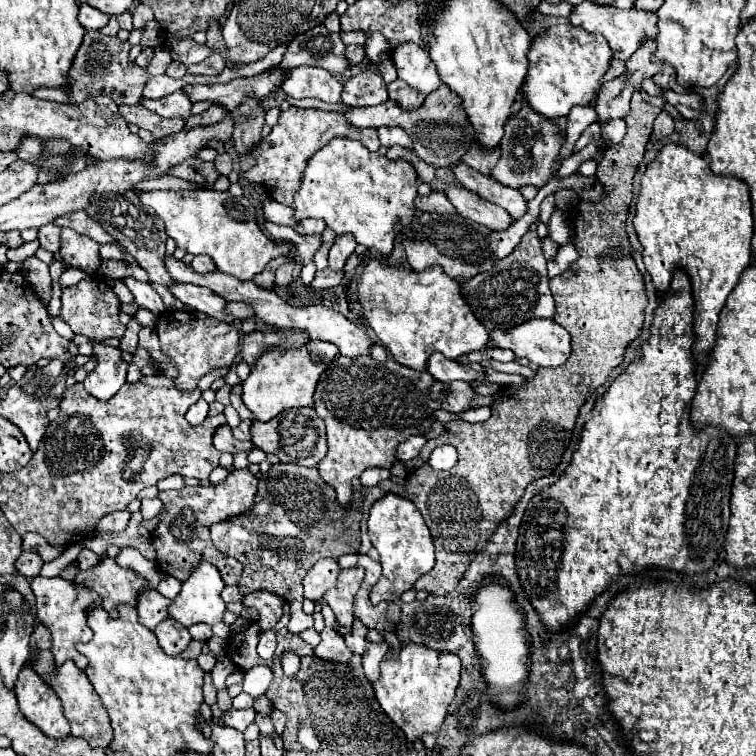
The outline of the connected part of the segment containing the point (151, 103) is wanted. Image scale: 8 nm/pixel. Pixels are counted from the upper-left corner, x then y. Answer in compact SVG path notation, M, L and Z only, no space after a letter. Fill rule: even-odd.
M175 91L171 95L165 95L161 99L141 99L141 103L161 115L161 117L181 117L181 119L187 119L191 117L191 99L187 95L183 95L183 91Z

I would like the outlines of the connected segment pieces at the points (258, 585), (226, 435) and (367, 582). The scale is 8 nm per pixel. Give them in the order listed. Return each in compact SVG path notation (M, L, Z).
M277 463L259 477L259 491L249 513L215 523L211 539L221 553L243 563L243 579L239 589L243 595L251 591L269 591L285 599L291 607L287 629L301 633L313 627L313 617L303 611L303 575L319 559L339 559L345 553L359 551L361 523L361 483L353 481L353 499L347 509L337 505L335 491L319 477L317 467L301 467Z
M227 423L219 425L217 431L213 433L213 445L215 449L219 451L229 451L229 453L237 453L237 451L251 451L253 449L253 443L251 441L237 441L233 439L233 433L231 433L231 427Z
M359 555L359 563L357 563L357 565L365 569L365 579L363 579L363 583L361 583L361 591L369 593L371 587L373 587L373 585L377 583L377 579L381 577L381 565L379 565L379 561L369 559L367 555Z

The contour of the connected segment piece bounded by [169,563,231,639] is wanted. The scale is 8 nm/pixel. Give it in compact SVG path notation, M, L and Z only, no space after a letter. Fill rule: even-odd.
M199 563L197 571L193 571L193 575L183 583L179 595L171 601L171 605L169 605L169 617L177 619L185 627L191 627L195 623L209 623L213 627L213 633L217 637L227 639L229 633L231 633L231 629L223 621L223 613L225 613L225 601L221 599L223 587L225 587L225 583L223 583L217 567L213 567L209 563Z

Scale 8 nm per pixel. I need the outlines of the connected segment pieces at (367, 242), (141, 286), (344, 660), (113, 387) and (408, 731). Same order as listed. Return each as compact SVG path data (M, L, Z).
M333 139L329 145L319 149L307 163L303 171L301 189L295 195L295 219L303 221L307 217L323 219L327 227L331 227L337 235L353 233L355 241L365 245L367 249L375 249L383 259L391 255L391 247L395 241L395 227L401 229L411 227L415 213L415 197L417 197L417 175L413 167L405 161L389 161L385 155L371 153L365 145L351 139Z
M125 277L123 283L125 283L127 289L133 293L135 303L137 303L139 307L151 311L151 313L157 317L165 312L165 306L160 295L157 295L157 293L151 289L149 283L141 283L141 281L133 279L133 277Z
M325 627L321 631L321 643L315 647L315 655L323 661L341 663L341 665L347 665L349 659L353 657L353 653L347 649L343 637L331 627Z
M93 343L93 355L99 359L99 365L85 377L83 385L89 395L99 401L111 399L121 385L125 383L127 363L121 359L121 351L115 347Z
M409 643L401 647L397 659L381 663L381 677L373 685L377 703L385 715L405 733L413 743L425 733L437 733L445 721L449 703L459 687L461 663L453 653L437 653L433 649Z

